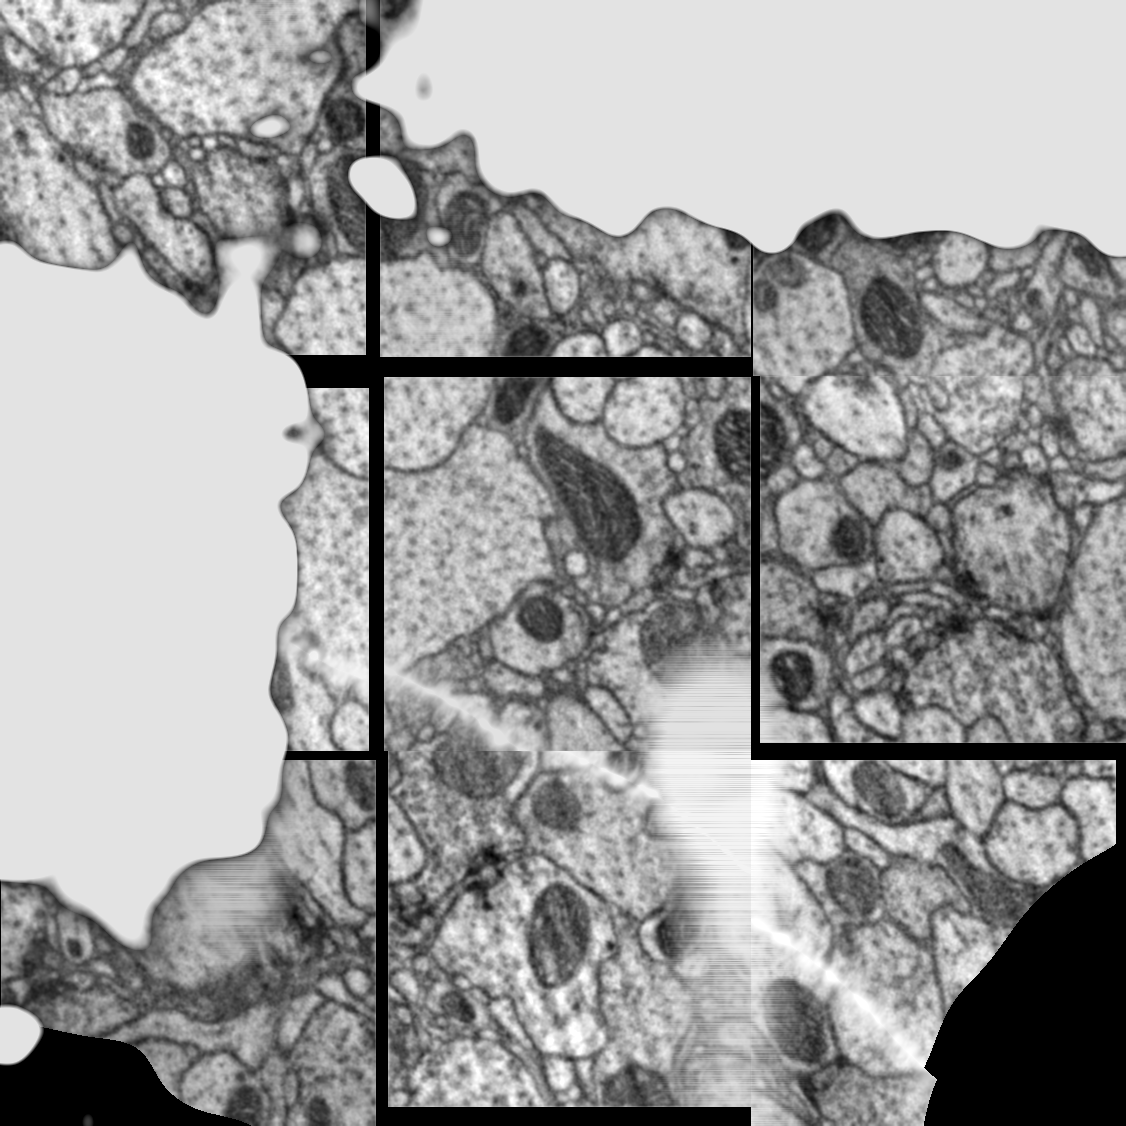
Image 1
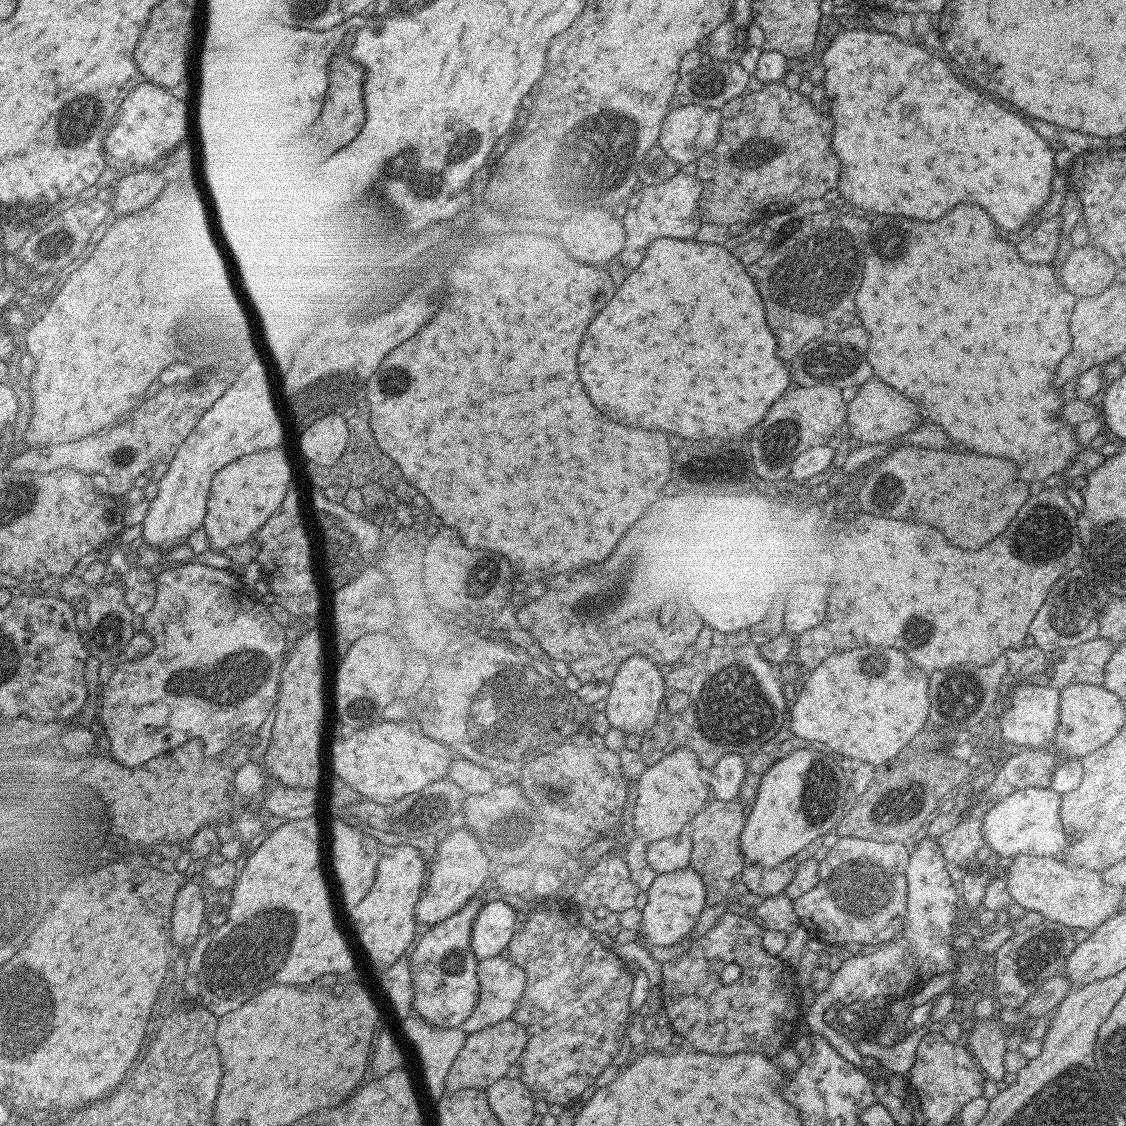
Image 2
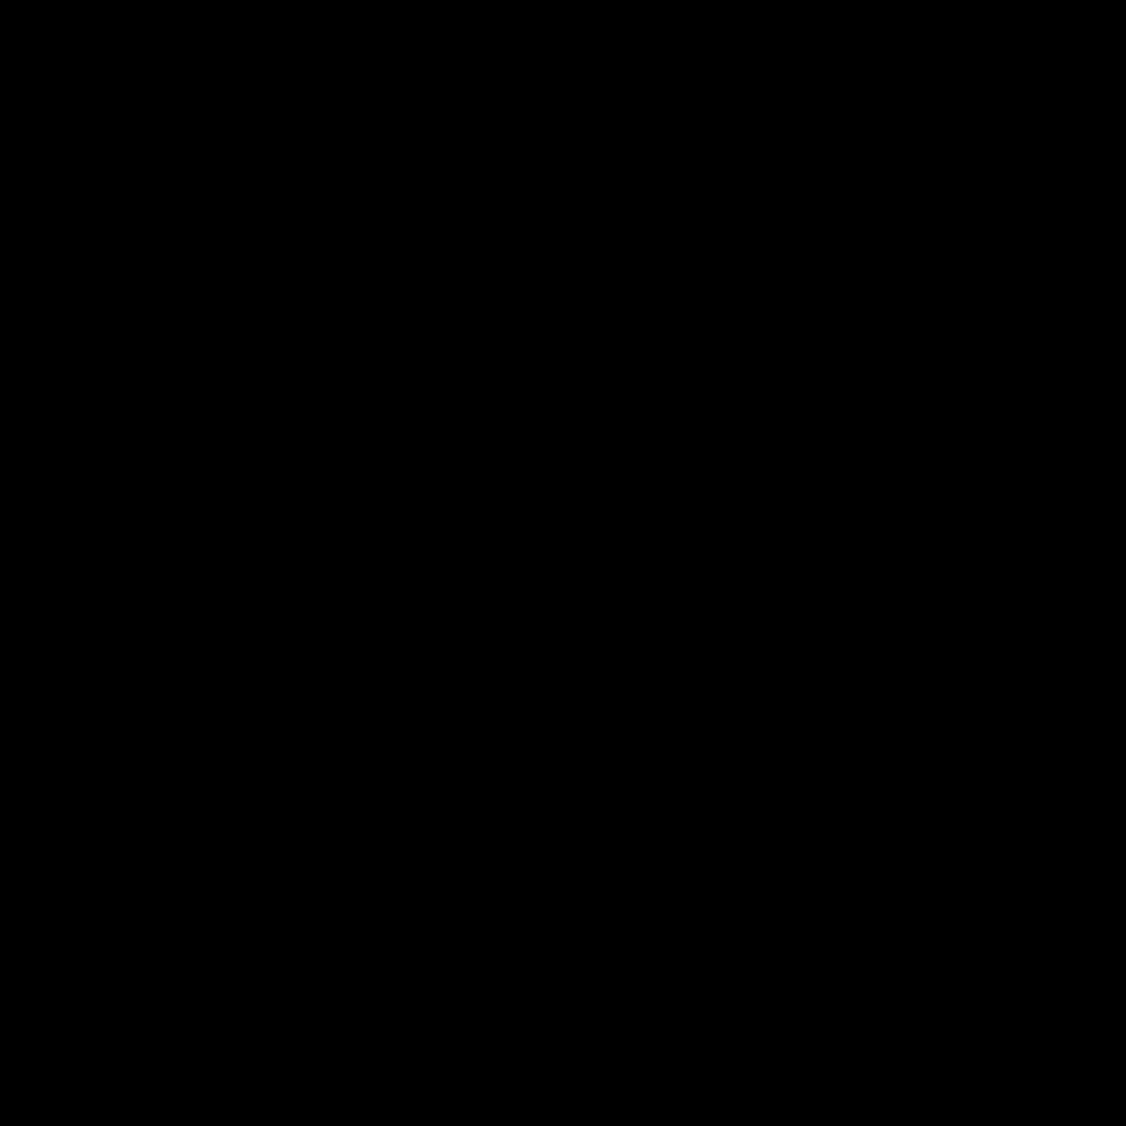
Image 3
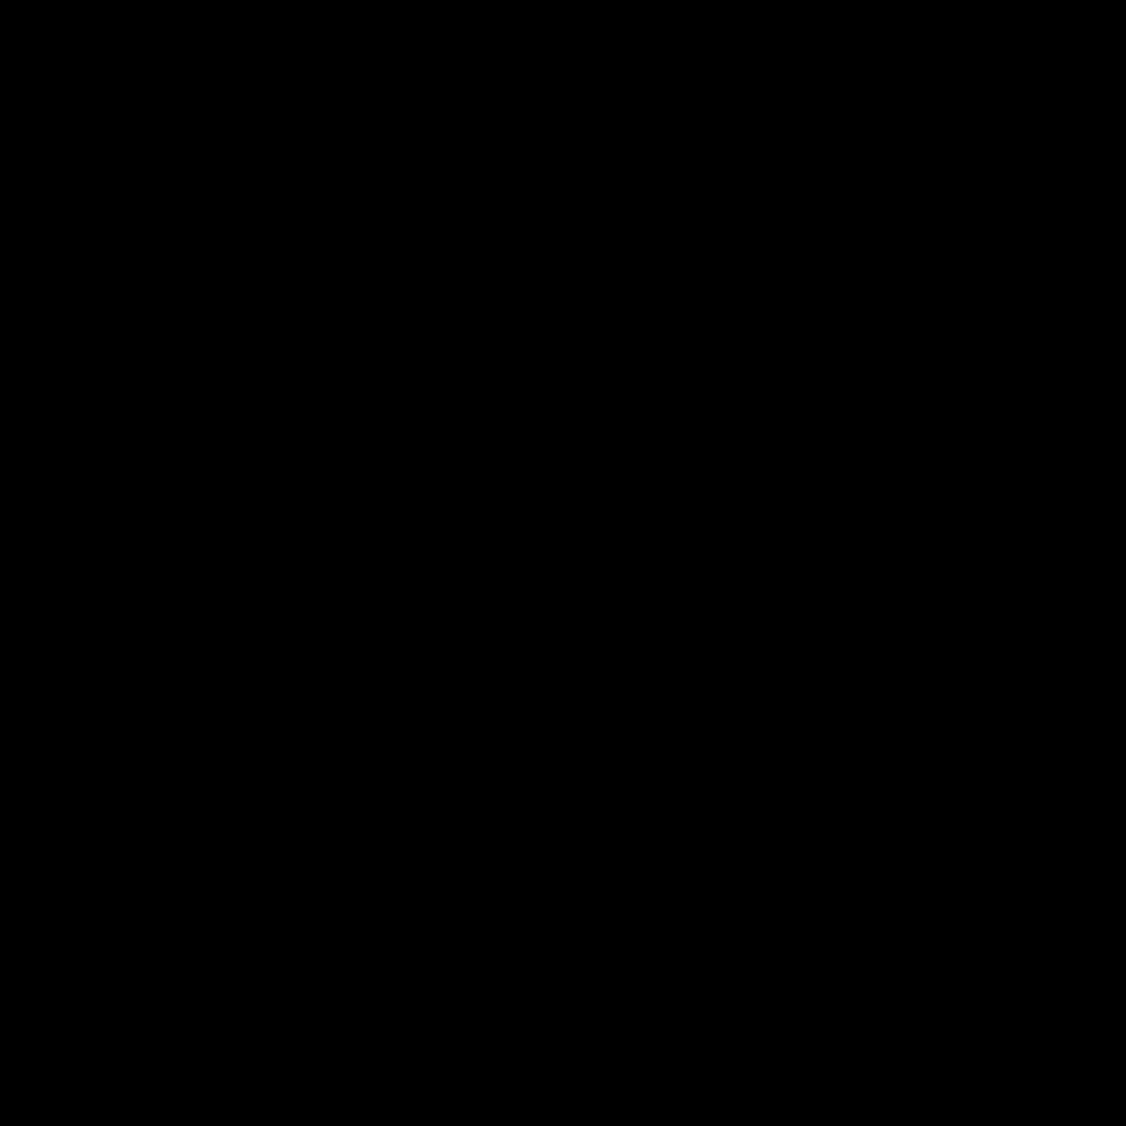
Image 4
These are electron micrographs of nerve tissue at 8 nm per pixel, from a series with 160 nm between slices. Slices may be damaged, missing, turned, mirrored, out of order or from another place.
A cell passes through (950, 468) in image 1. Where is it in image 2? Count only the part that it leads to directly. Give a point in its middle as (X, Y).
(776, 911)

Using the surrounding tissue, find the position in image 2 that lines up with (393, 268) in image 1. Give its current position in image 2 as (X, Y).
(749, 310)

